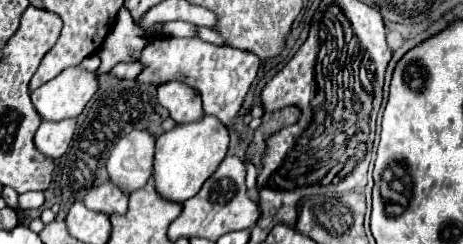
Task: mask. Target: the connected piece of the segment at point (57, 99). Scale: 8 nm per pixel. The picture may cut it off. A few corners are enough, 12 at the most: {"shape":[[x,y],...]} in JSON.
{"shape":[[70,66],[40,86],[32,102],[44,120],[76,118],[98,78]]}

